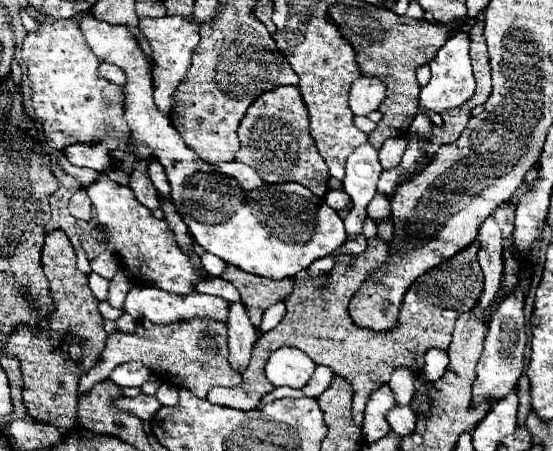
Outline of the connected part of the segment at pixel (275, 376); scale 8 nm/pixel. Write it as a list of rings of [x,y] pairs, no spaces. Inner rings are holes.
[[[282,347],[270,355],[266,363],[266,377],[276,387],[288,385],[300,389],[310,381],[314,369],[316,365],[306,353],[294,347]]]

